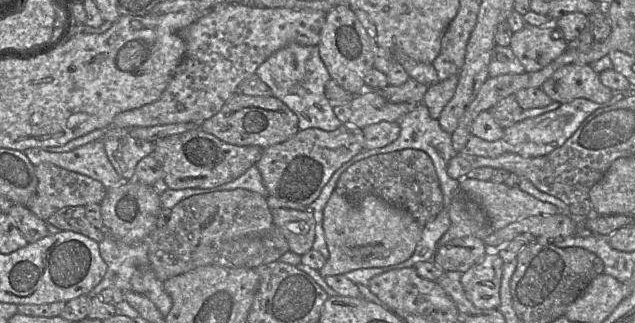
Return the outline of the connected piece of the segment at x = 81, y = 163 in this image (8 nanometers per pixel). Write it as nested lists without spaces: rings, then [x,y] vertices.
[[[103,140],[92,141],[69,152],[55,153],[35,147],[26,149],[24,153],[34,166],[52,163],[95,179],[107,190],[124,182],[108,159]]]

